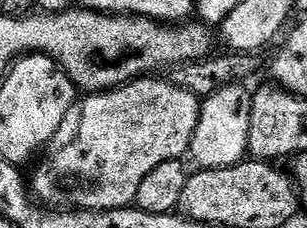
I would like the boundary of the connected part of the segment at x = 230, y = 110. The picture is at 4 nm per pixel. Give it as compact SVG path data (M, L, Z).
M242 84L227 85L200 102L198 121L187 141L187 153L196 168L229 168L246 158L251 95L243 88Z

